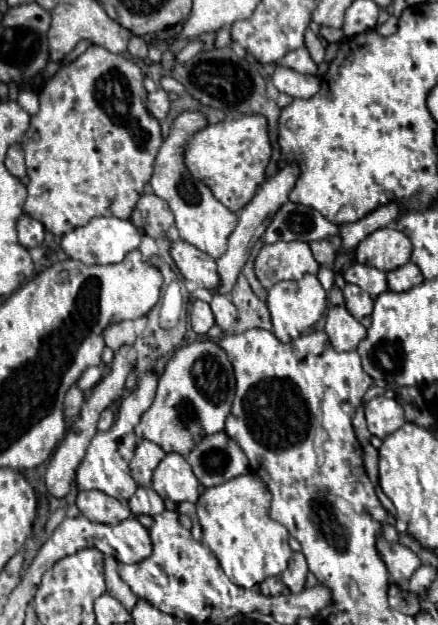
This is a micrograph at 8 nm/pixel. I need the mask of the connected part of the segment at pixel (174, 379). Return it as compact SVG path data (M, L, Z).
M191 342L179 348L159 376L159 386L151 408L141 416L135 428L137 436L151 440L165 452L179 452L187 456L203 438L203 422L207 420L207 434L225 428L225 418L235 396L235 374L225 350L213 342Z

